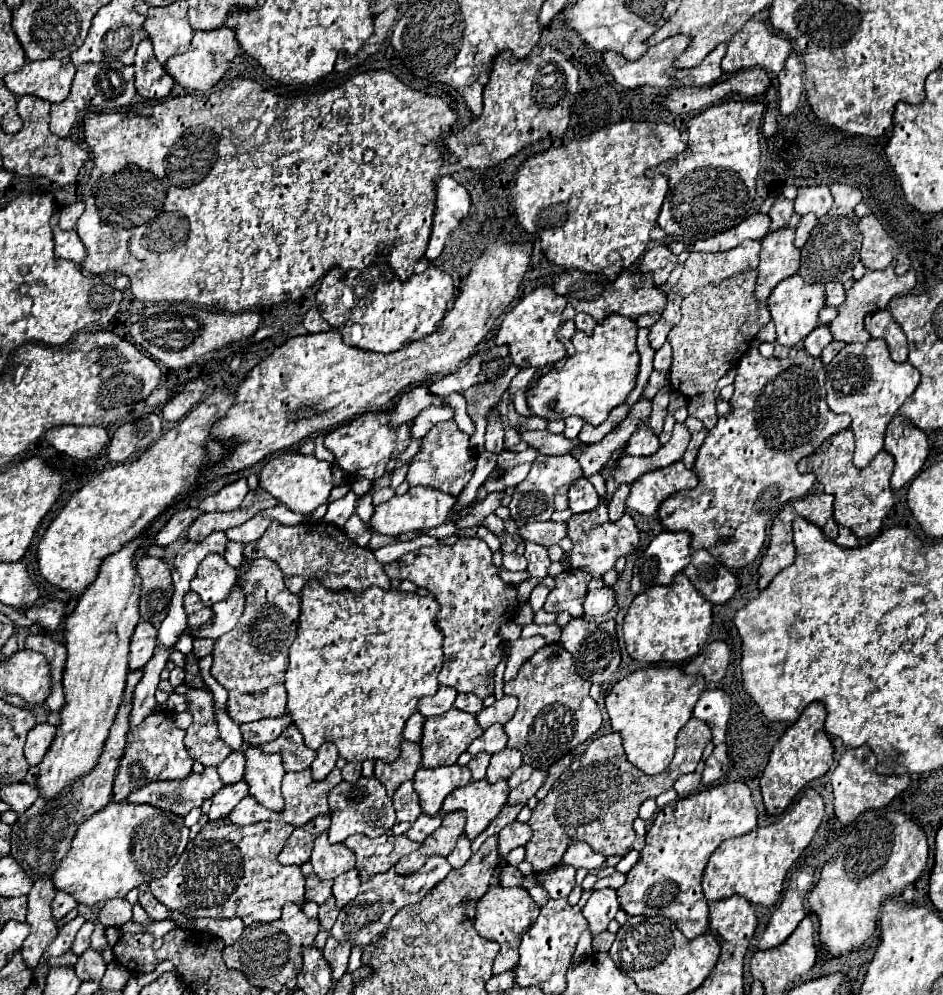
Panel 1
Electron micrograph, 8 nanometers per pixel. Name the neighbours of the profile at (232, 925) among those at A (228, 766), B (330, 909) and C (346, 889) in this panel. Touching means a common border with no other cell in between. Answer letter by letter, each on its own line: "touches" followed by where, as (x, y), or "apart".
A: apart
B: apart
C: apart

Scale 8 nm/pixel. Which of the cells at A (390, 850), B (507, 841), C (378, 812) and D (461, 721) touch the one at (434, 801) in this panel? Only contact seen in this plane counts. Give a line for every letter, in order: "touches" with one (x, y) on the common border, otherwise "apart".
A: apart
B: apart
C: apart
D: touches (438, 766)

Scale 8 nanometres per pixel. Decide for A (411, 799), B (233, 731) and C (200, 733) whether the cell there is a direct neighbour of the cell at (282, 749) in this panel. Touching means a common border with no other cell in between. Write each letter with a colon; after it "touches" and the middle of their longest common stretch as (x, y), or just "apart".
A: apart
B: apart
C: apart

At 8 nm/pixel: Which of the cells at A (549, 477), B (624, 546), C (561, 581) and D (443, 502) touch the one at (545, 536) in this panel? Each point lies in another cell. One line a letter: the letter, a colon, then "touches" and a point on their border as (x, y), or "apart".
A: touches (535, 521)
B: touches (567, 529)
C: apart
D: apart

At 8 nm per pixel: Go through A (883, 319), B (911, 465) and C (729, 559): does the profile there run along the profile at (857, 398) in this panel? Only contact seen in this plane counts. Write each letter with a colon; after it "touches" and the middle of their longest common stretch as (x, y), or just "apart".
A: touches (888, 350)
B: touches (885, 430)
C: touches (827, 403)

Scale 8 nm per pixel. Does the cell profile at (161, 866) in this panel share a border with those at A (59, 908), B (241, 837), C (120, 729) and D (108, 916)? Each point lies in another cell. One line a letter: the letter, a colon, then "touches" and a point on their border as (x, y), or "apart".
A: touches (69, 894)
B: touches (172, 866)
C: touches (71, 841)
D: touches (114, 898)

